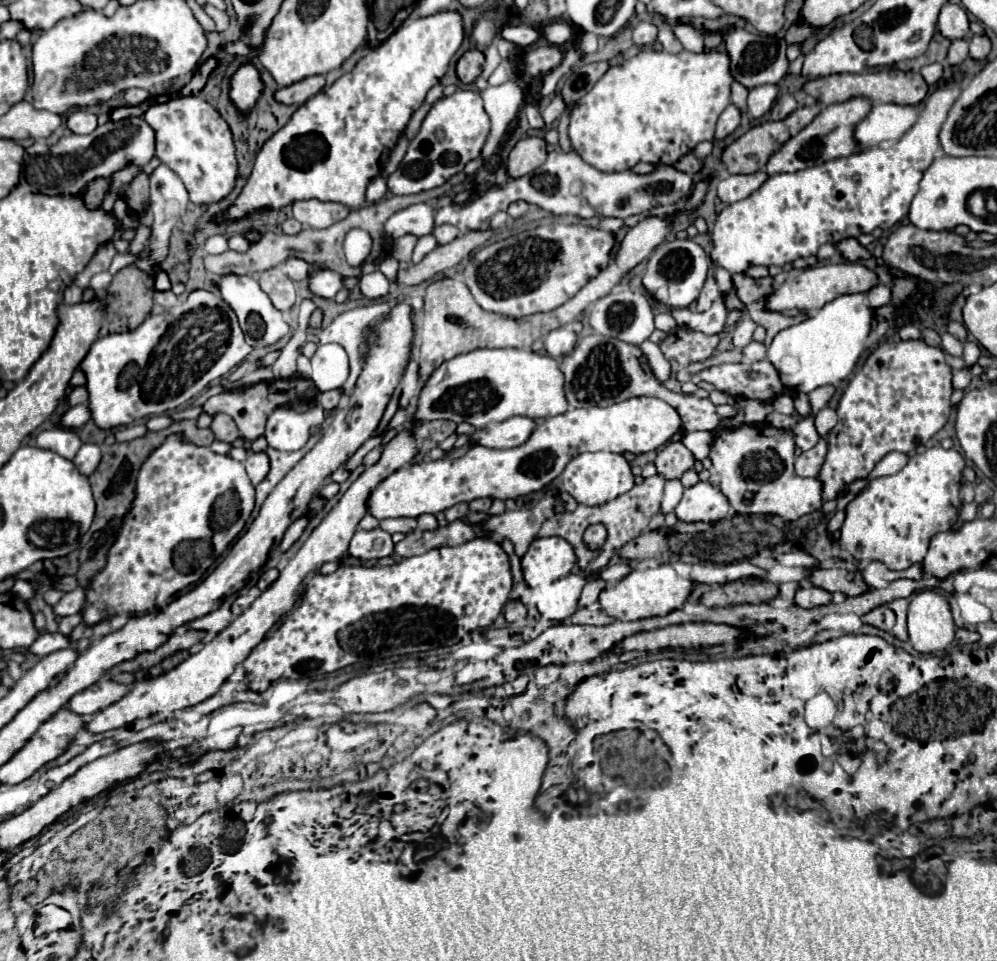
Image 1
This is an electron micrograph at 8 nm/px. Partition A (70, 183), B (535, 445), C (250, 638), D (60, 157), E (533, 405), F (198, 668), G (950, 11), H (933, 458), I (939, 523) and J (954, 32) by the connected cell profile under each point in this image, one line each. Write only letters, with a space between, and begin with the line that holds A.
A D
B
C F
E
G J
H I

